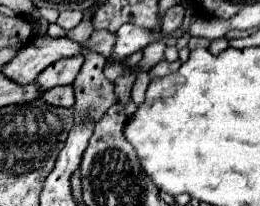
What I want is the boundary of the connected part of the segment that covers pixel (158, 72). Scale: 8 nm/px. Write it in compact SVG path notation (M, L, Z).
M177 60L177 62L173 62L173 64L169 64L169 62L159 62L155 68L151 68L149 70L149 78L151 80L155 80L155 78L163 78L163 76L167 76L167 74L173 74L173 72L177 72L179 70L179 66L181 66L181 62Z

